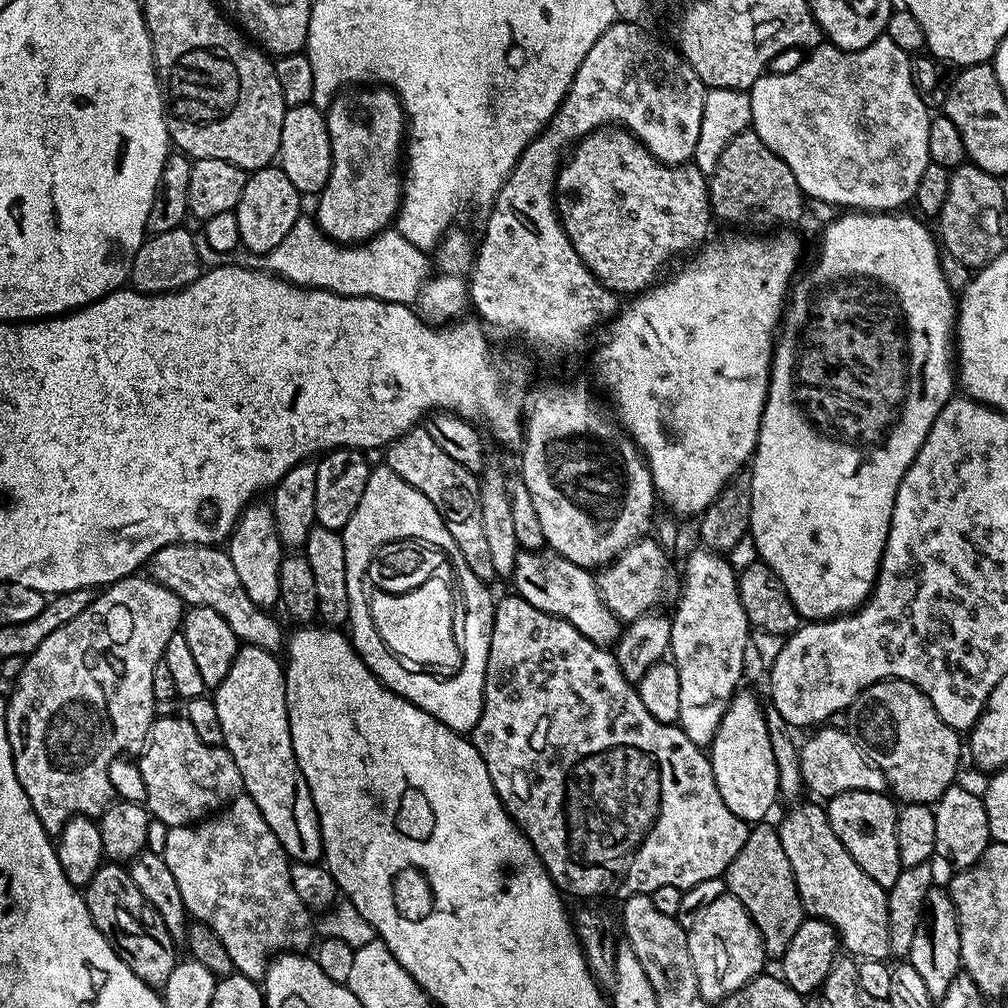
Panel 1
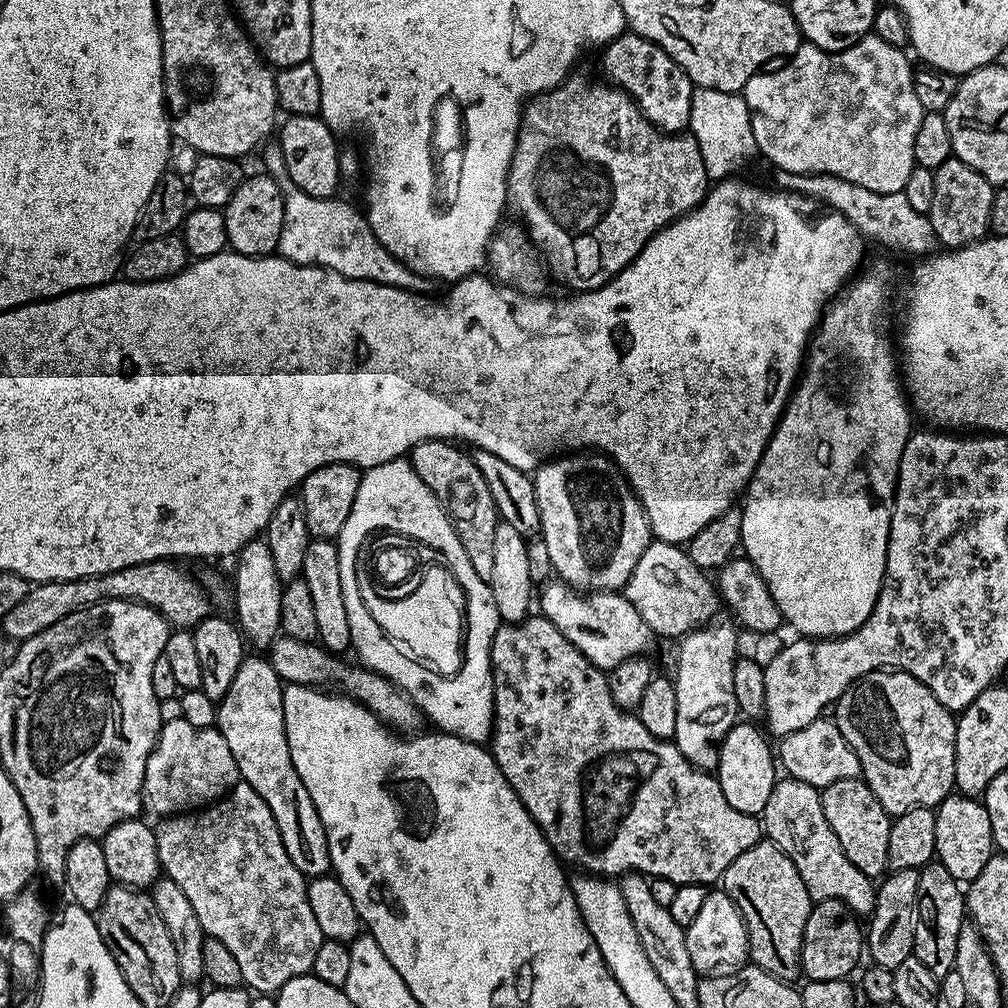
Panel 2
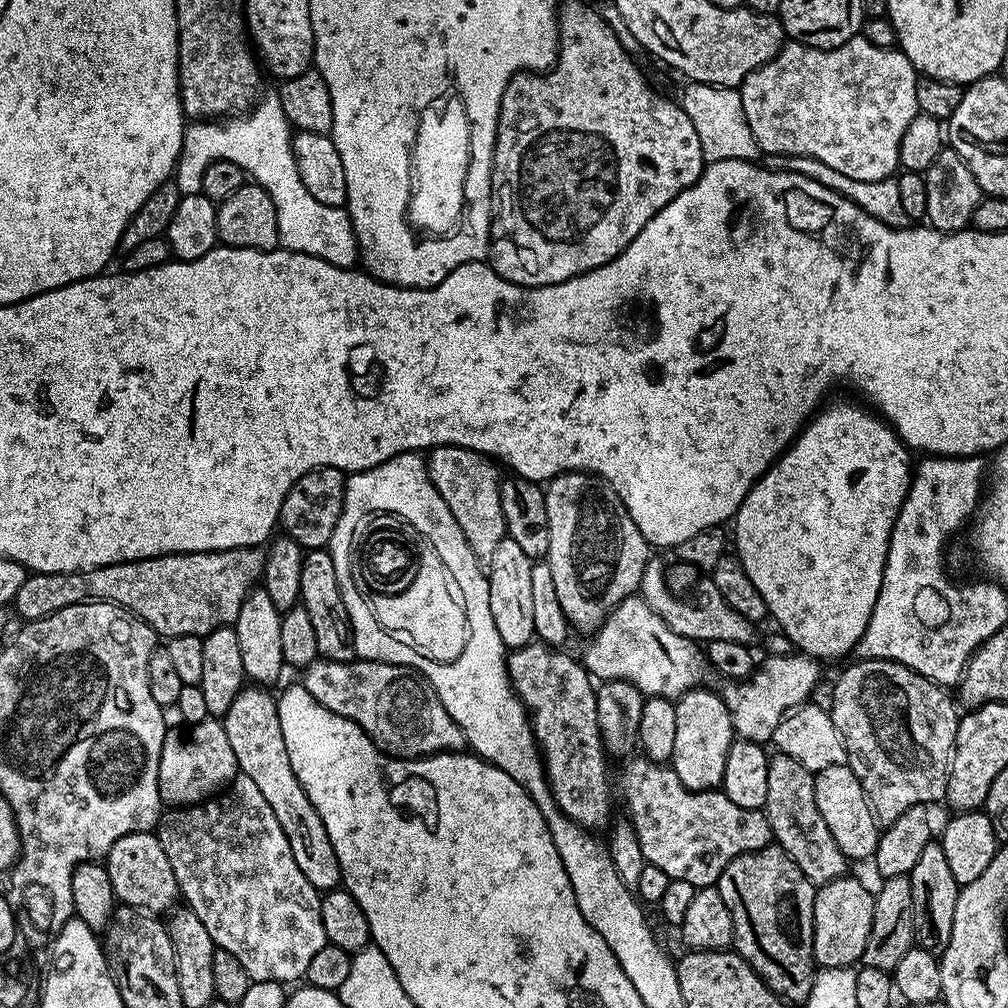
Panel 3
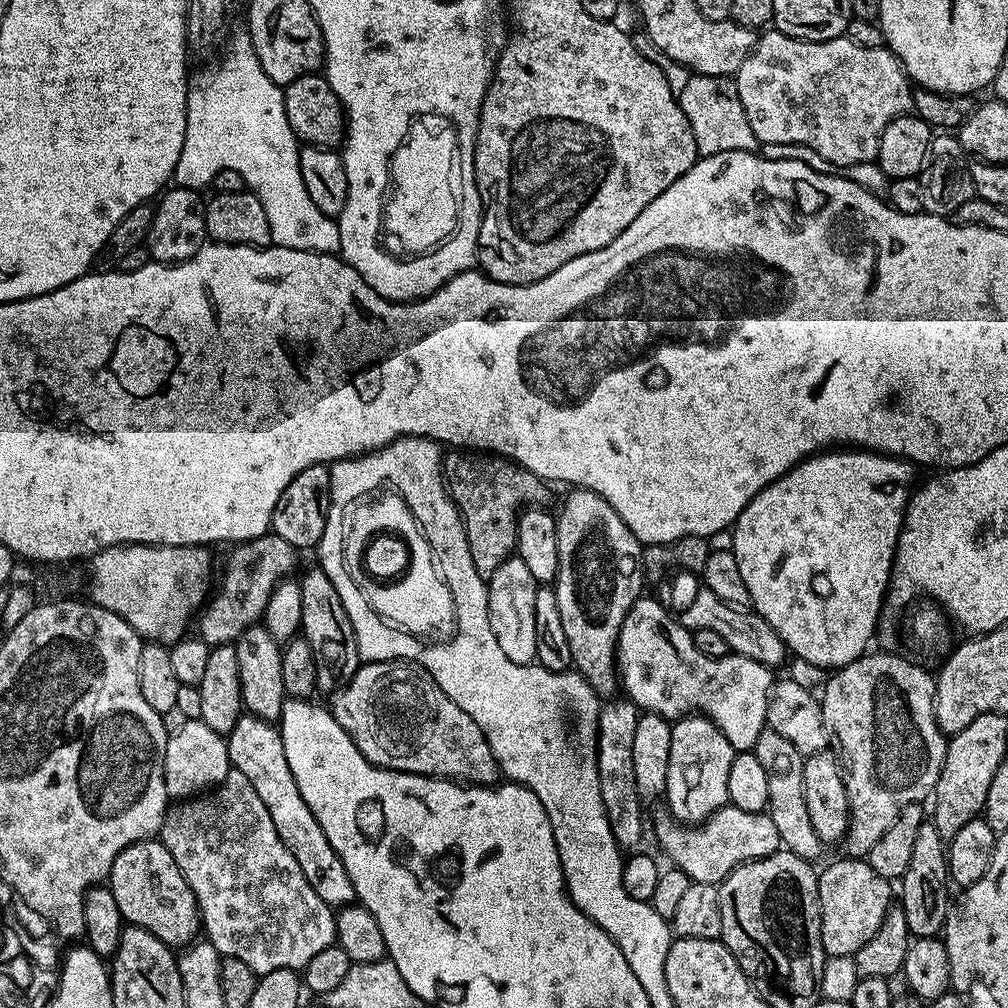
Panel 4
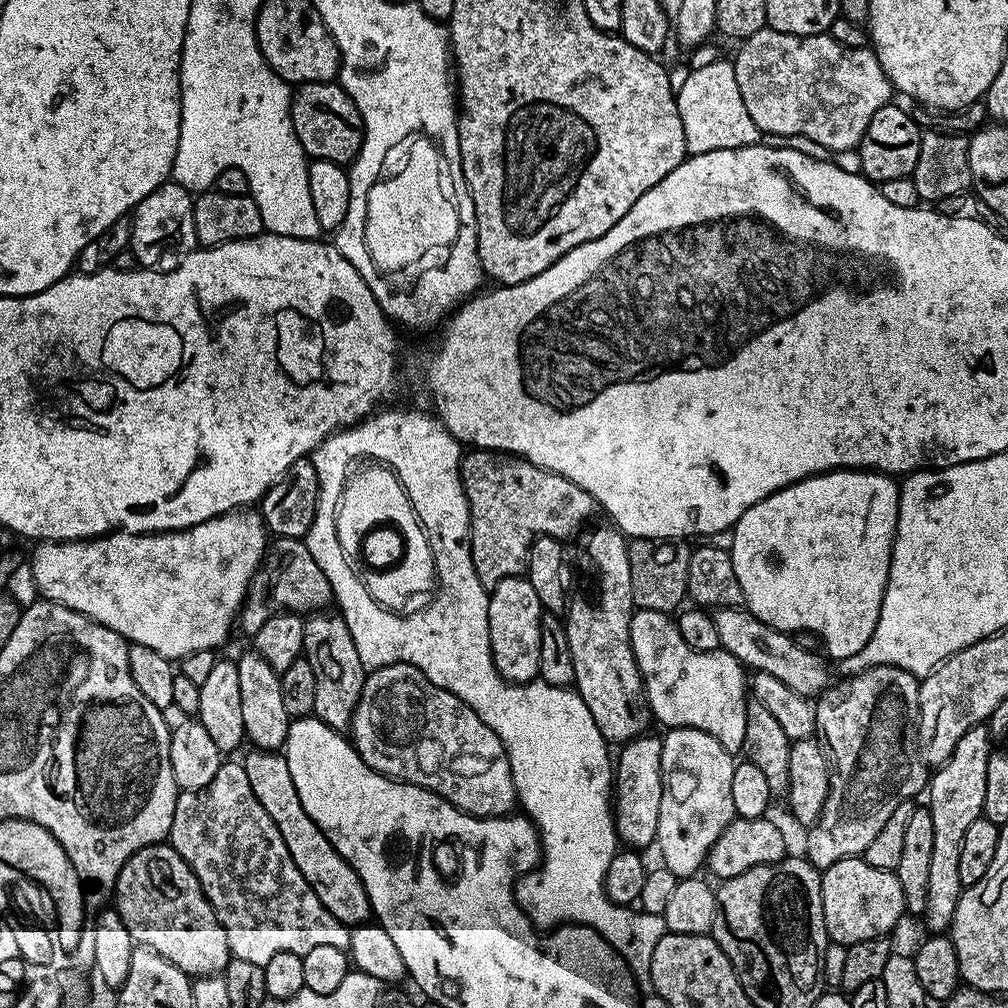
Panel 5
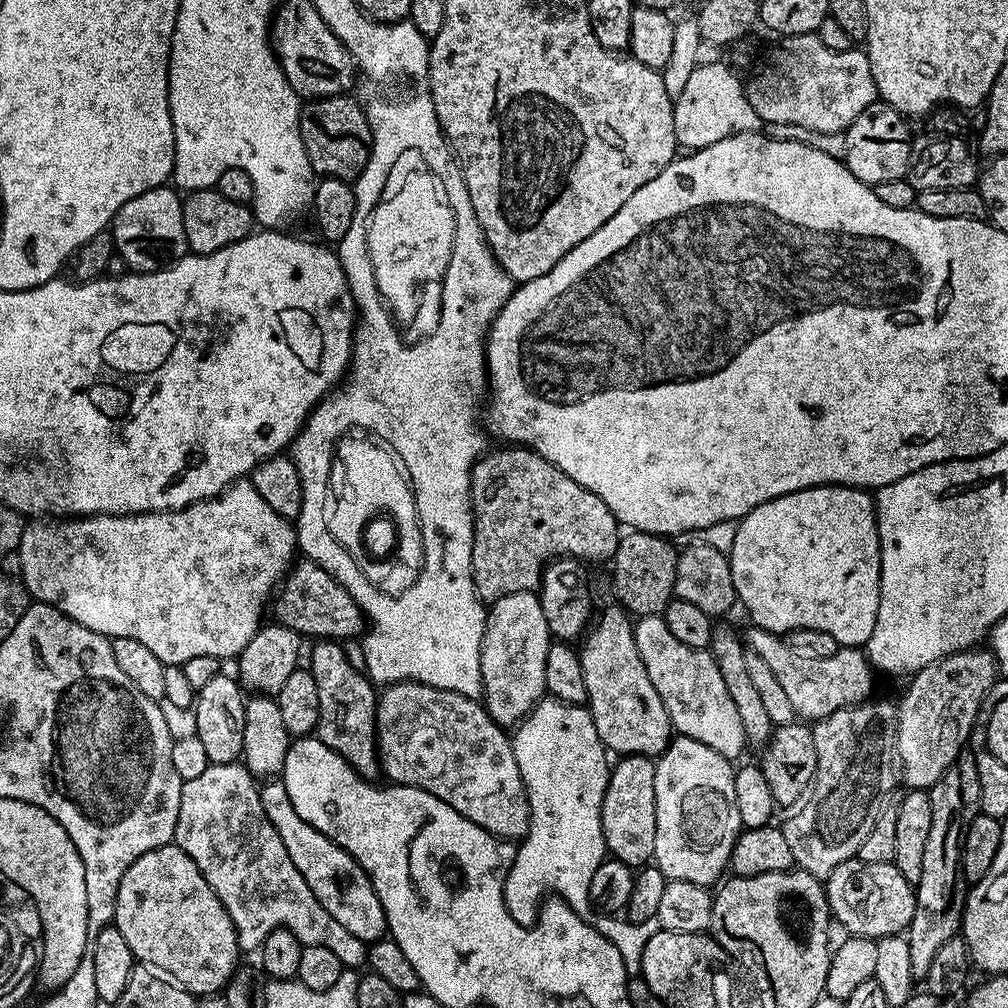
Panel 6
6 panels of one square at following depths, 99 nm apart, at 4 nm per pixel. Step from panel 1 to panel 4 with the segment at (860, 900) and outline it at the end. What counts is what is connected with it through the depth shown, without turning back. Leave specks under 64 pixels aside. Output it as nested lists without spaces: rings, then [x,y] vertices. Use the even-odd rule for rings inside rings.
[[[767,726],[762,734],[758,734],[754,751],[758,762],[766,769],[766,783],[770,789],[766,811],[774,818],[781,845],[795,856],[801,856],[803,860],[816,862],[820,851],[825,851],[826,846],[810,824],[810,814],[806,814],[806,793],[802,787],[802,770],[806,757],[800,753],[798,746],[793,746],[789,740],[782,738],[778,730]]]

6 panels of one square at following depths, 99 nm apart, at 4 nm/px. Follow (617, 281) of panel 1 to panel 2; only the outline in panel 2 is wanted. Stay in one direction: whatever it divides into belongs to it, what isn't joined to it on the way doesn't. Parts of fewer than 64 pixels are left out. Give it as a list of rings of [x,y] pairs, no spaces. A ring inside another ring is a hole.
[[[569,75],[568,79],[563,80],[556,88],[533,96],[524,105],[524,114],[520,117],[520,133],[516,139],[508,171],[508,204],[511,207],[516,207],[517,214],[524,219],[523,227],[526,229],[531,243],[543,255],[544,252],[548,255],[547,267],[551,271],[553,268],[572,287],[569,289],[591,290],[601,288],[606,282],[613,280],[626,265],[634,262],[634,258],[638,258],[638,254],[646,246],[646,242],[650,242],[650,238],[654,238],[654,234],[658,234],[666,225],[673,224],[675,220],[697,208],[704,200],[704,193],[710,187],[710,179],[706,172],[706,166],[703,165],[698,142],[691,134],[661,132],[640,113],[640,107],[621,88],[608,82],[595,84],[594,81],[587,80],[584,76],[576,75]]]

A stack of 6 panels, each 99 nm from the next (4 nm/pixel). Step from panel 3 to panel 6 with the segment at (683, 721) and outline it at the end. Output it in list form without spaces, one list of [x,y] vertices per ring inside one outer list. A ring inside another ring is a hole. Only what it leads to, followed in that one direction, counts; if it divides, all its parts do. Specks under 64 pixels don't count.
[[[677,735],[666,751],[660,753],[655,765],[656,833],[654,834],[654,854],[652,855],[655,867],[662,870],[662,874],[668,881],[681,880],[705,886],[715,885],[725,875],[723,872],[729,871],[732,852],[736,848],[736,839],[742,831],[738,818],[738,802],[734,802],[736,773],[733,761],[718,754],[718,750],[710,750],[710,746],[702,746],[702,742],[698,742],[694,738]]]

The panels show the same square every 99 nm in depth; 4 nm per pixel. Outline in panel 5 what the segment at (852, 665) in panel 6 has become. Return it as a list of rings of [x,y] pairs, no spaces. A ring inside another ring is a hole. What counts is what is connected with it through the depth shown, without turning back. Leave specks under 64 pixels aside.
[[[743,607],[717,608],[712,612],[712,617],[714,626],[718,626],[721,649],[734,654],[734,658],[738,658],[745,669],[774,674],[774,678],[786,682],[790,690],[798,690],[798,694],[809,698],[819,697],[829,687],[825,657],[815,656],[810,649],[803,648],[795,635],[780,632],[774,626],[766,626],[766,622],[754,618],[754,614]]]

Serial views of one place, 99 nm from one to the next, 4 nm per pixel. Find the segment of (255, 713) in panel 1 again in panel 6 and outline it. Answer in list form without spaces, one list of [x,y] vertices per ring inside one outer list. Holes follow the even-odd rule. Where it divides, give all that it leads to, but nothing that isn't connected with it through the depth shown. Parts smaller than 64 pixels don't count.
[[[264,782],[259,785],[262,810],[266,810],[266,818],[278,830],[278,838],[282,838],[282,846],[286,846],[286,854],[290,854],[290,862],[298,866],[298,874],[306,878],[306,886],[314,890],[314,898],[326,906],[326,914],[336,919],[339,924],[354,938],[365,942],[385,939],[388,932],[386,914],[382,910],[382,902],[378,902],[378,894],[362,866],[346,850],[342,850],[326,834],[314,830],[310,822],[298,818],[298,810],[294,810],[294,802],[290,802],[290,794],[286,794],[286,786],[282,782]]]

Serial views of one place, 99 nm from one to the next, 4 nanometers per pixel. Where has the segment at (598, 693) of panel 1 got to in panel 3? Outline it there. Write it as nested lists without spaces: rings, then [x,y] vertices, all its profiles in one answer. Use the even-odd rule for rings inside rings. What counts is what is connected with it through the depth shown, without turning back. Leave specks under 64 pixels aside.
[[[533,642],[526,646],[522,646],[521,648],[513,648],[506,656],[508,680],[512,684],[513,693],[519,696],[520,701],[523,702],[530,717],[532,730],[544,762],[544,775],[548,778],[548,789],[552,791],[554,802],[571,818],[571,820],[574,821],[574,823],[581,824],[584,828],[589,830],[597,830],[596,828],[604,827],[604,829],[607,829],[610,824],[610,819],[608,820],[608,763],[610,763],[610,760],[605,753],[604,743],[600,737],[600,731],[598,730],[598,714],[596,713],[596,694],[594,691],[594,684],[590,679],[588,669],[584,667],[583,663],[581,663],[577,657],[575,660],[574,657],[567,656],[566,653],[567,651],[558,648],[549,648],[547,644],[539,642]],[[629,759],[624,768],[627,819],[638,834],[645,861],[658,866],[669,880],[690,882],[697,889],[711,888],[734,858],[773,843],[772,827],[761,809],[737,806],[722,790],[691,792],[670,766],[636,759]]]

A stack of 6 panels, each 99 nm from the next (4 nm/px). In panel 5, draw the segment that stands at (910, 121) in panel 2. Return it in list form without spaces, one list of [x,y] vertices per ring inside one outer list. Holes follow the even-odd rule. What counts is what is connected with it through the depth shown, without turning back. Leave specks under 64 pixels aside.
[[[765,26],[758,30],[758,34],[750,34],[750,38],[739,45],[740,53],[734,57],[734,74],[737,75],[739,93],[746,104],[747,113],[753,118],[754,124],[761,134],[778,135],[801,135],[803,138],[810,138],[811,141],[827,148],[829,153],[850,151],[859,149],[862,134],[866,134],[866,126],[870,124],[870,118],[874,118],[877,110],[882,110],[894,96],[894,89],[891,82],[886,78],[882,66],[878,62],[876,53],[871,47],[866,48],[844,48],[838,42],[834,42],[831,34],[823,36],[799,36],[798,34],[782,34],[778,30]]]

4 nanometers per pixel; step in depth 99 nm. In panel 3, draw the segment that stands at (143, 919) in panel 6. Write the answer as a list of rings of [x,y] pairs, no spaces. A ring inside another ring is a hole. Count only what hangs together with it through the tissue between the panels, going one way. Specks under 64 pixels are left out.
[[[155,831],[131,832],[118,838],[106,854],[106,867],[110,886],[114,886],[114,894],[121,905],[149,914],[164,914],[177,903],[180,887],[174,878],[174,870],[170,870],[170,858],[166,858],[166,850],[162,850],[162,842]]]

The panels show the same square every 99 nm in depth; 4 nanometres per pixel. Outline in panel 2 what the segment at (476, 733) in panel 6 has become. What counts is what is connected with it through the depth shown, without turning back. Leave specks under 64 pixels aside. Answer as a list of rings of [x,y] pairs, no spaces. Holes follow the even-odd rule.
[[[281,634],[272,641],[267,649],[266,659],[274,666],[274,670],[280,675],[285,685],[332,686],[328,684],[337,684],[340,687],[337,689],[343,695],[366,706],[389,728],[401,734],[416,734],[421,731],[421,710],[401,688],[394,686],[394,682],[390,682],[382,674],[371,672],[370,669],[357,666],[355,663],[354,665],[347,664],[344,658],[329,652],[319,643],[298,642],[296,638]]]

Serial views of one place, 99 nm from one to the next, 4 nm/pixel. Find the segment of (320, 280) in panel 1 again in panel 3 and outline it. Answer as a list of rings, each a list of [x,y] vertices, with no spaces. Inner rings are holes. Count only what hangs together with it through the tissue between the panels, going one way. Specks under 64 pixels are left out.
[[[261,95],[247,114],[236,114],[223,122],[192,122],[184,129],[180,158],[174,169],[174,183],[183,195],[200,191],[202,174],[210,162],[234,162],[250,177],[251,183],[260,184],[270,194],[278,214],[279,247],[289,252],[310,254],[331,264],[352,266],[357,263],[358,249],[352,219],[344,208],[322,206],[302,186],[298,166],[294,162],[292,138],[294,129],[282,110],[279,95]]]

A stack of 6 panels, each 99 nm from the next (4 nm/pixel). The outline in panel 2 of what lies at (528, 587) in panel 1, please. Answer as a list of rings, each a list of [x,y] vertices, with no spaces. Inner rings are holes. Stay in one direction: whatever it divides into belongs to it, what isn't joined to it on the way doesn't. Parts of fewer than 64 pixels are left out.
[[[552,578],[543,585],[538,592],[539,611],[594,666],[611,670],[618,666],[618,662],[626,662],[626,658],[645,655],[654,641],[654,633],[646,622],[642,622],[642,614],[630,606],[630,602],[619,591],[590,592],[577,590],[565,584],[559,578]],[[545,587],[545,588],[544,588]]]

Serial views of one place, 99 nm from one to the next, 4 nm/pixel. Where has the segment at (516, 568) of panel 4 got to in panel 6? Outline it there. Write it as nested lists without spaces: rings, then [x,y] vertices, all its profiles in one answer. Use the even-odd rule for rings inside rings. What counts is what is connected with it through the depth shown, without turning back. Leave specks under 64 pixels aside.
[[[519,592],[506,594],[506,598],[491,601],[487,609],[488,617],[482,634],[482,703],[488,710],[494,723],[501,726],[515,726],[545,699],[546,693],[546,654],[548,647],[554,643],[554,638],[546,626],[546,617],[542,614],[540,597],[536,592]]]

